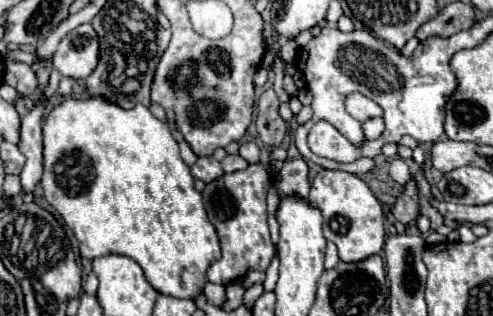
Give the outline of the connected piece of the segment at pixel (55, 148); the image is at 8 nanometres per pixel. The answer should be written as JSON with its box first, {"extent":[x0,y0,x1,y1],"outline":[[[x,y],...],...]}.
{"extent":[41,98,221,300],"outline":[[[67,98],[61,106],[53,108],[43,124],[43,146],[45,146],[45,170],[43,170],[43,178],[41,178],[41,186],[45,192],[47,202],[63,216],[65,224],[75,232],[75,238],[79,240],[79,250],[81,256],[87,260],[99,258],[99,256],[107,256],[107,254],[121,254],[127,256],[131,260],[135,260],[141,268],[143,274],[147,278],[147,282],[165,296],[171,298],[183,298],[183,300],[195,300],[201,292],[203,286],[207,282],[205,274],[207,268],[211,266],[211,262],[219,260],[221,248],[219,248],[219,238],[217,232],[213,228],[213,224],[207,218],[207,212],[203,208],[203,198],[201,194],[193,188],[193,176],[189,172],[189,166],[181,160],[179,156],[179,146],[175,142],[175,138],[171,136],[171,130],[167,124],[163,124],[161,120],[157,120],[149,108],[145,108],[143,104],[137,104],[133,110],[123,110],[103,98],[85,98],[85,100],[73,100]]]}

